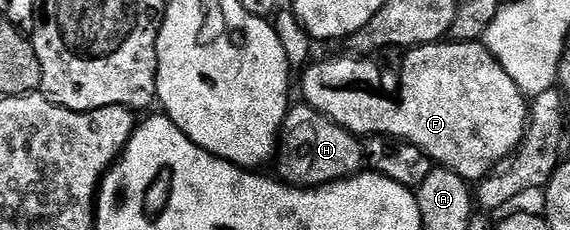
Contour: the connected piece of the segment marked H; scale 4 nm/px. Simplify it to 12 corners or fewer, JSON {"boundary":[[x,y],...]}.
{"boundary":[[307,103],[279,132],[282,182],[320,187],[364,170],[360,136]]}

